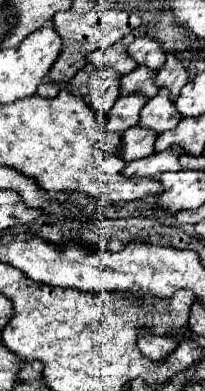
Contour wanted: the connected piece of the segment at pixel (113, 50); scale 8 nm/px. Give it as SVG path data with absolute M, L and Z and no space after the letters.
M118 44L92 52L88 56L88 60L98 68L114 68L120 76L124 76L136 68L136 62L128 56L126 46L118 46Z

